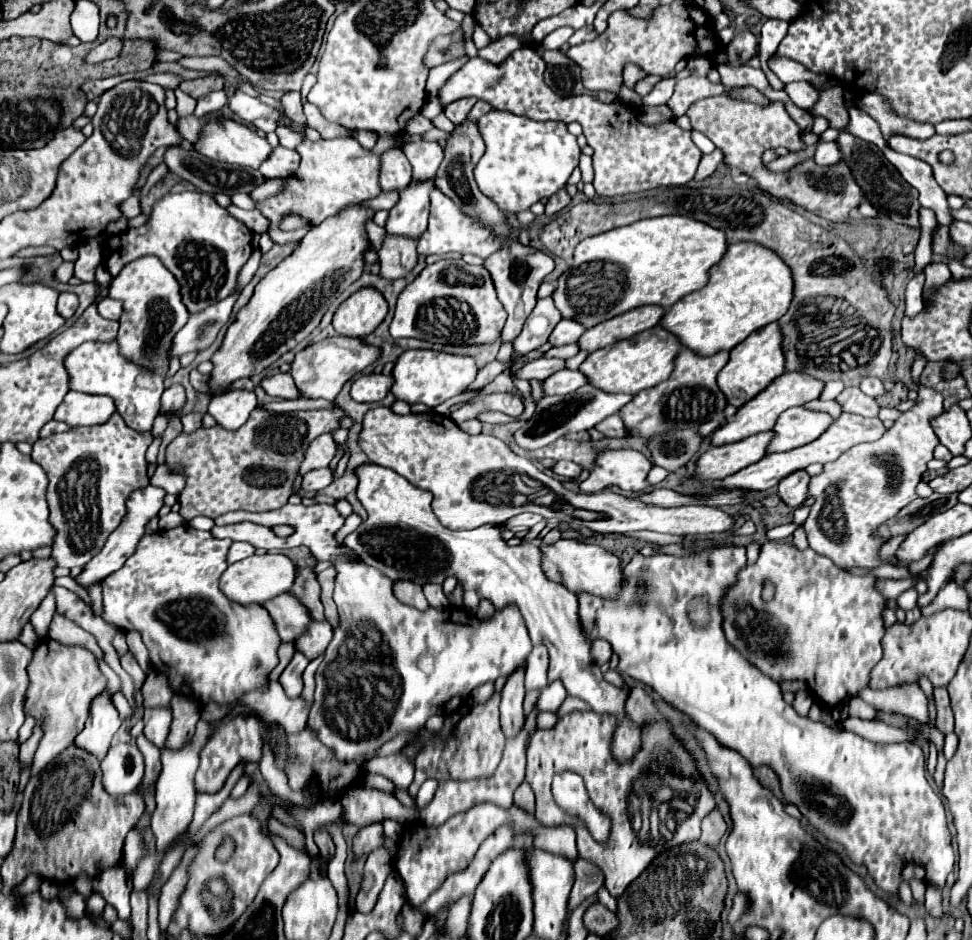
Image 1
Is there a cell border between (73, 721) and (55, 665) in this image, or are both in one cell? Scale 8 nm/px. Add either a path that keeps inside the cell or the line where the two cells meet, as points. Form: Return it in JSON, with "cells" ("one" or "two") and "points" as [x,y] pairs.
{"cells":"one","points":[[71,719]]}

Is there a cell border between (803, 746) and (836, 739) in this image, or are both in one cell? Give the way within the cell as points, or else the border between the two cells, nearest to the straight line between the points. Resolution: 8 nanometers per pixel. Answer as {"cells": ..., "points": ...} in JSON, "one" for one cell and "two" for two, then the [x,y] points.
{"cells":"one","points":[[820,745]]}

